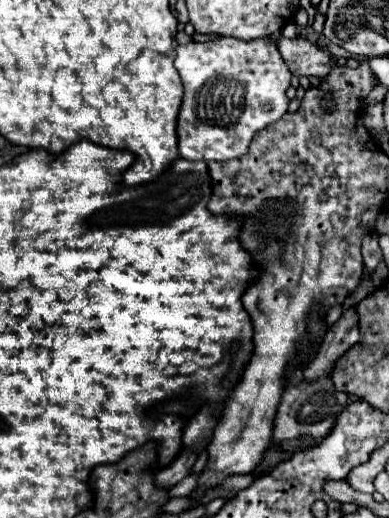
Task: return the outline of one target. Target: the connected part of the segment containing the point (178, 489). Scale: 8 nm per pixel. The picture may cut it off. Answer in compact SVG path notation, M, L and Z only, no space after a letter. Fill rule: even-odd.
M190 474L170 489L169 497L175 498L190 495L190 493L198 486L198 479L199 475Z

